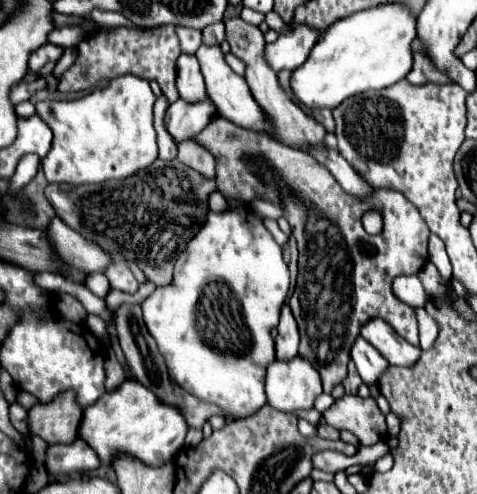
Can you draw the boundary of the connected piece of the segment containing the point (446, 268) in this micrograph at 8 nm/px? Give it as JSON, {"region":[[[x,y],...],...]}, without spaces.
{"region":[[[430,234],[430,243],[428,243],[428,259],[438,267],[440,275],[450,281],[450,275],[452,275],[452,267],[450,267],[450,261],[448,261],[448,255],[446,255],[446,249],[444,249],[444,243],[438,239],[438,235]]]}

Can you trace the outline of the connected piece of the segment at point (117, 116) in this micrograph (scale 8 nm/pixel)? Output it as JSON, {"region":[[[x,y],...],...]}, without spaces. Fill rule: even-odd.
{"region":[[[122,75],[110,81],[108,87],[96,89],[94,93],[74,99],[74,101],[38,101],[36,115],[42,115],[44,123],[52,129],[54,139],[48,155],[42,159],[44,175],[50,183],[102,183],[106,179],[126,179],[146,167],[158,157],[156,131],[154,131],[154,101],[156,95],[150,89],[150,83],[136,75]]]}

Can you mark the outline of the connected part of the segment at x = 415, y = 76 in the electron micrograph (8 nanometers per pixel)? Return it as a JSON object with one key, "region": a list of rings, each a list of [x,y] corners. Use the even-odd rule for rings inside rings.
{"region":[[[419,39],[412,42],[413,50],[413,67],[406,79],[413,85],[420,85],[424,83],[440,83],[440,77],[447,77],[440,72],[433,63],[429,61],[428,57],[424,55],[424,46]]]}

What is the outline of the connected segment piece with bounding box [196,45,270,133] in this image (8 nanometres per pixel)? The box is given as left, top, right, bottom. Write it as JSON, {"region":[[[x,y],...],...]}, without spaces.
{"region":[[[202,45],[198,51],[196,51],[196,59],[200,63],[200,69],[202,69],[202,75],[204,75],[204,81],[206,81],[206,91],[208,91],[208,97],[214,101],[216,109],[220,111],[220,115],[232,123],[236,123],[238,127],[244,127],[244,129],[252,129],[256,133],[268,133],[270,131],[270,123],[266,119],[266,115],[262,113],[262,109],[258,107],[258,103],[254,101],[250,89],[248,89],[248,83],[244,77],[236,75],[224,61],[224,53],[220,51],[218,45],[214,47],[206,47]]]}

